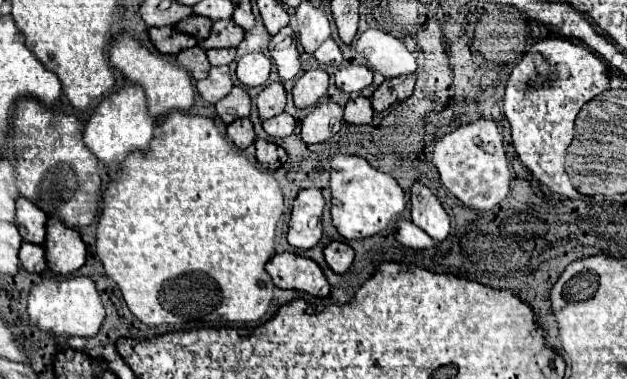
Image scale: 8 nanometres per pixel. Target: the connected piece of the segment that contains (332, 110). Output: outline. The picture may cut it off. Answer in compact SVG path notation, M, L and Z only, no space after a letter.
M323 102L315 106L301 122L301 138L307 144L319 144L331 138L343 120L343 110L335 102Z

